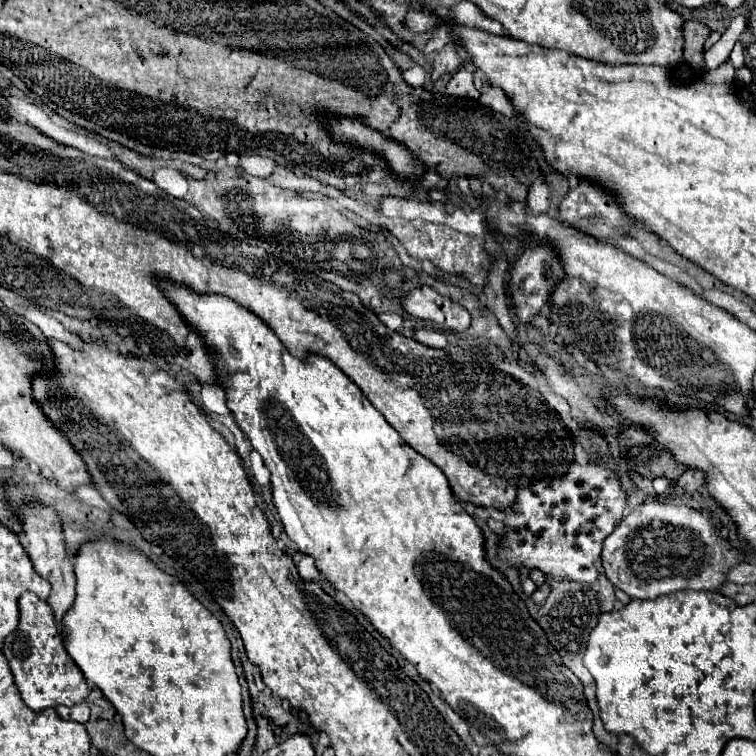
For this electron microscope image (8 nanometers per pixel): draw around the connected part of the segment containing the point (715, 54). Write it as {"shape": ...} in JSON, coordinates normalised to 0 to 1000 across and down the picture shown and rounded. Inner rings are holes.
{"shape":[[[976,20],[974,25],[968,25],[968,30],[966,30],[966,36],[960,38],[960,44],[955,46],[955,52],[942,62],[942,65],[937,65],[934,70],[931,70],[931,78],[934,78],[934,89],[937,91],[947,91],[947,89],[952,89],[963,75],[966,75],[966,67],[968,67],[968,62],[971,62],[971,54],[979,49],[979,44],[987,38],[987,36],[981,36],[981,33],[987,33],[984,30],[987,25],[981,22],[981,20]]]}

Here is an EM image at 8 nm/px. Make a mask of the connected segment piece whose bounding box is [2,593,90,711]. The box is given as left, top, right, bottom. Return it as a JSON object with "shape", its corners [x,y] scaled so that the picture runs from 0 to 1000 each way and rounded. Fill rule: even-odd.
{"shape":[[[32,784],[24,798],[26,798],[26,827],[16,840],[8,843],[3,864],[13,877],[19,903],[32,930],[45,940],[77,933],[98,935],[108,930],[116,922],[119,911],[108,888],[98,880],[98,874],[93,872],[93,866],[82,853],[82,843],[77,837],[66,800],[50,792],[45,784]]]}

